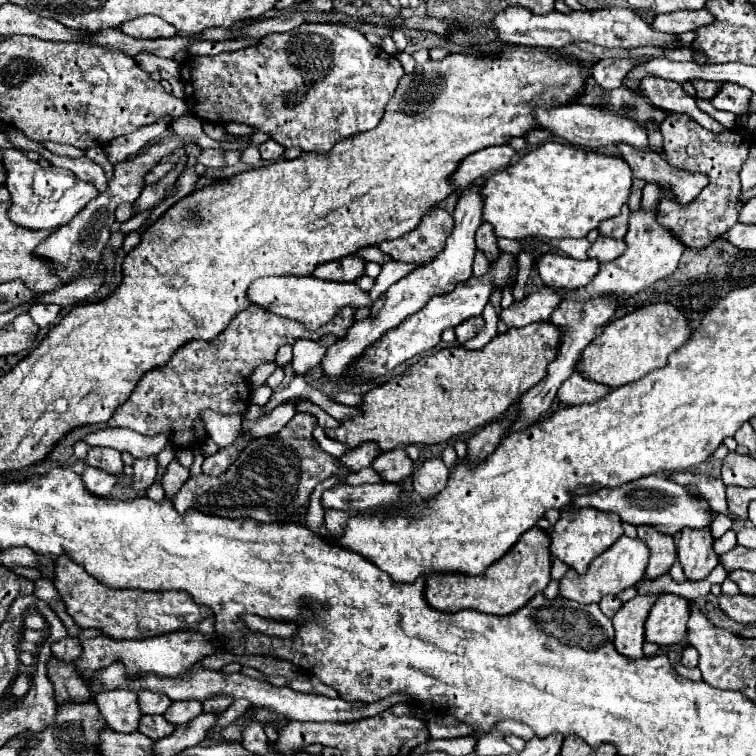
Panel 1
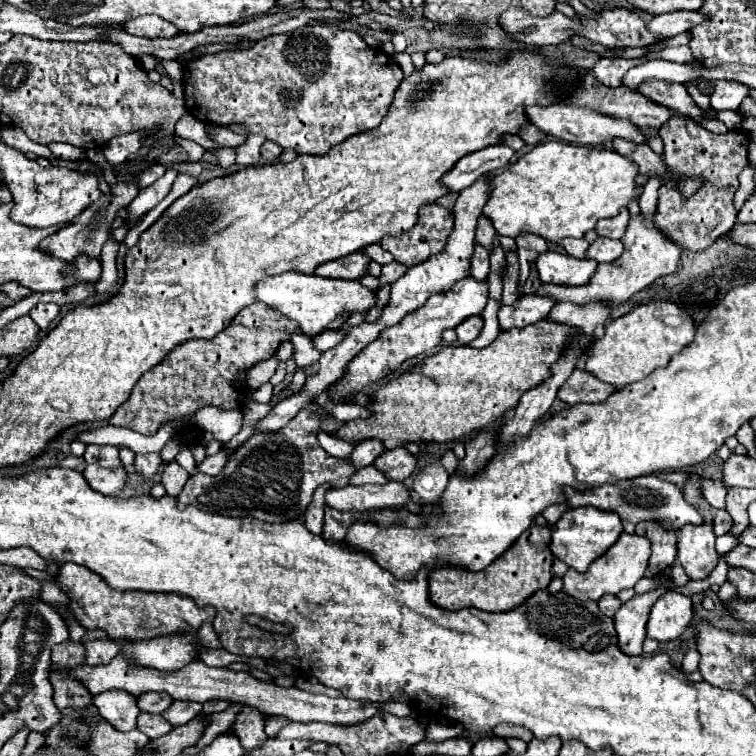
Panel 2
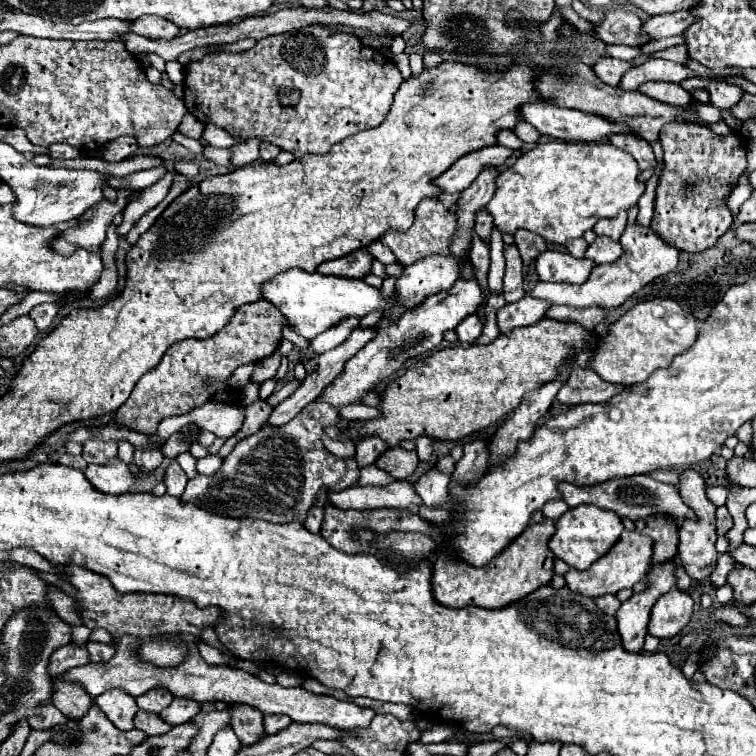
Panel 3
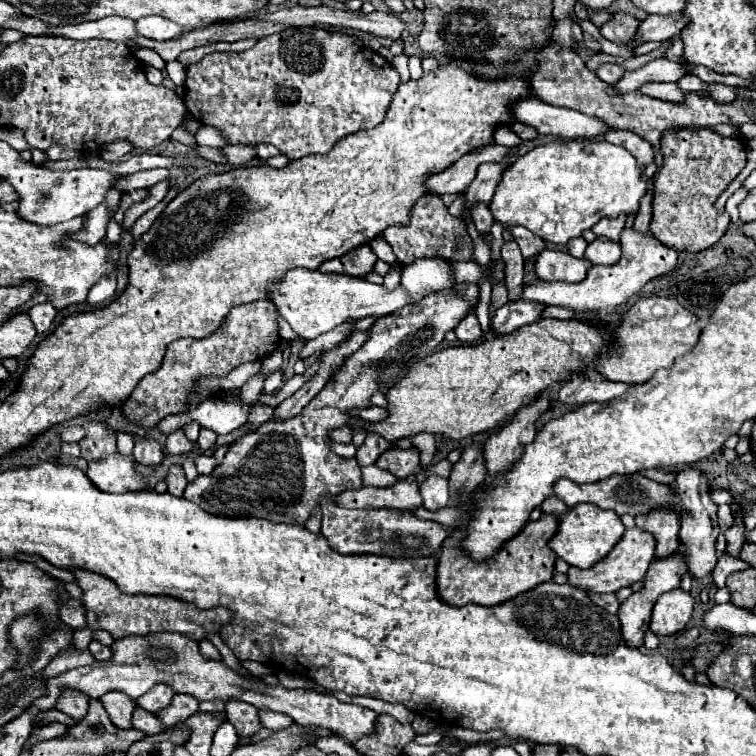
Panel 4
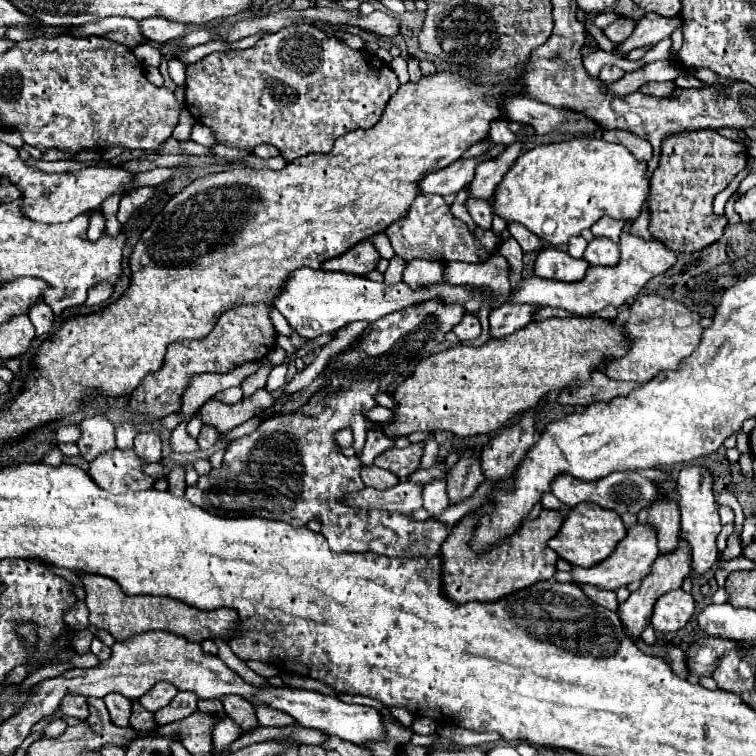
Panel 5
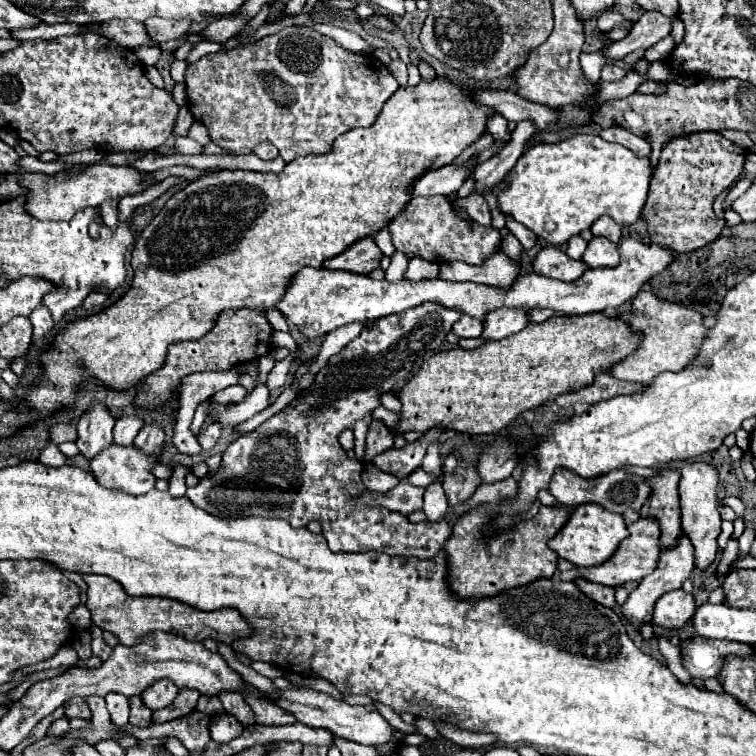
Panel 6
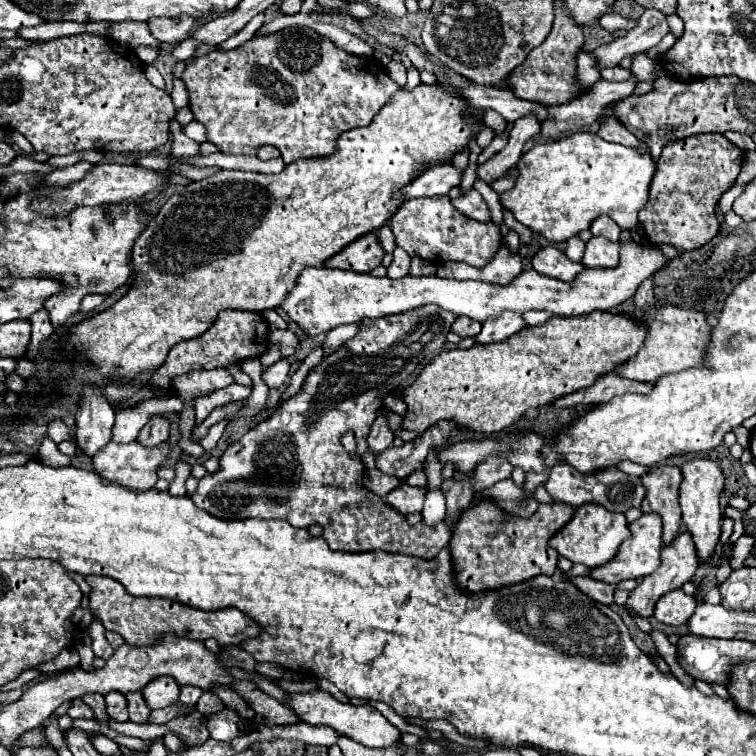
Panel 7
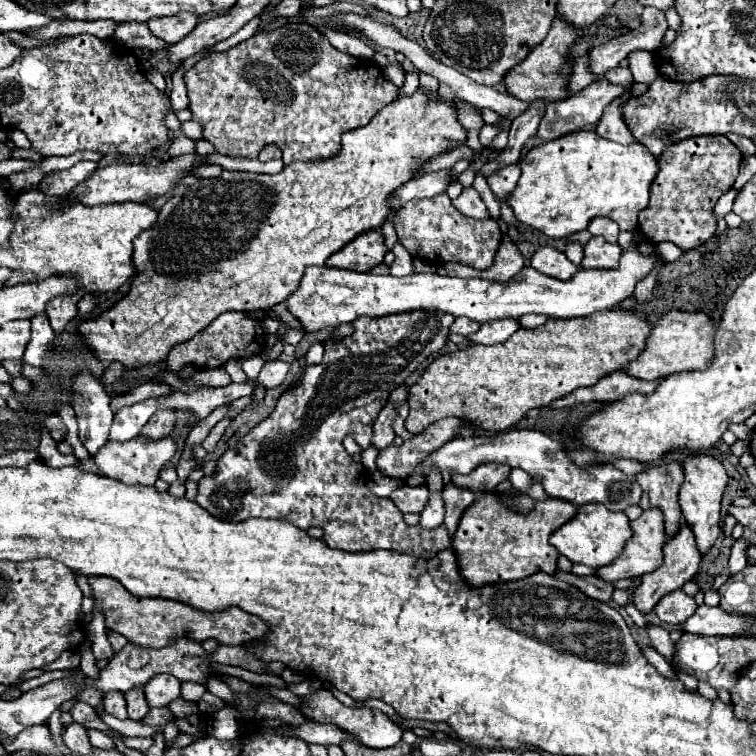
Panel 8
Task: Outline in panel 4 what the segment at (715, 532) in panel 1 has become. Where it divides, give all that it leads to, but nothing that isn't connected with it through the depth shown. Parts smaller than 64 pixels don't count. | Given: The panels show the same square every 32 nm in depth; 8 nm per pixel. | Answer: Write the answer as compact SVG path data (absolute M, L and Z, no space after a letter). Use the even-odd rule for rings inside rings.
M720 505L717 511L718 523L721 530L728 529L734 524L734 516L729 505Z

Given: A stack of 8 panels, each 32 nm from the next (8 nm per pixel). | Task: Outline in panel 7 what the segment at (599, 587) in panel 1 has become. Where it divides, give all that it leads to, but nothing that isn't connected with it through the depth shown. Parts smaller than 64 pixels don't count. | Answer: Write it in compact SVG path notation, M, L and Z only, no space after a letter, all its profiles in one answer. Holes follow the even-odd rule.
M644 514L640 516L636 522L632 522L630 526L630 532L632 536L628 540L622 542L618 554L608 562L608 564L602 564L598 568L592 568L590 570L590 578L598 580L598 582L606 582L606 584L618 584L622 580L640 580L648 574L652 574L658 566L660 566L660 550L662 550L662 520L656 516L656 514Z

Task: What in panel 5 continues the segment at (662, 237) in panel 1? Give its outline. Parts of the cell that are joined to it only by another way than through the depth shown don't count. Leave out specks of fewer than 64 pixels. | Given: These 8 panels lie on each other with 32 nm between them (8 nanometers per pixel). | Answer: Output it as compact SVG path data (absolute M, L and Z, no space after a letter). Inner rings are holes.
M624 232L620 236L620 262L616 266L590 266L586 272L586 278L580 282L558 282L558 280L544 280L538 276L526 278L520 282L518 292L508 296L510 304L534 304L534 306L552 306L562 308L568 312L574 312L576 316L588 316L596 314L606 306L622 306L628 298L634 298L644 284L670 270L676 264L676 252L662 246L656 240L644 240L640 236L634 236L630 232Z

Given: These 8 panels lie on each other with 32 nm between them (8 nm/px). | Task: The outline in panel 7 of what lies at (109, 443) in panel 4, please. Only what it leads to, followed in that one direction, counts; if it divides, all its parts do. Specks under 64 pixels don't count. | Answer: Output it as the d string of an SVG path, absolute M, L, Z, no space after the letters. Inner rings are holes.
M92 384L84 386L86 398L76 414L76 444L86 456L94 456L112 440L114 412Z

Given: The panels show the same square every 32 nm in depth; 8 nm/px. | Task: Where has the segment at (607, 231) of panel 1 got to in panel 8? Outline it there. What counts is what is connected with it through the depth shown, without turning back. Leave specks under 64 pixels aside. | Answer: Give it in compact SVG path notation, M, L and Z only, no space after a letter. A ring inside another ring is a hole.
M594 218L588 226L588 232L592 236L604 236L608 242L616 242L618 240L618 234L620 234L620 228L618 224L614 224L614 220L610 218Z

